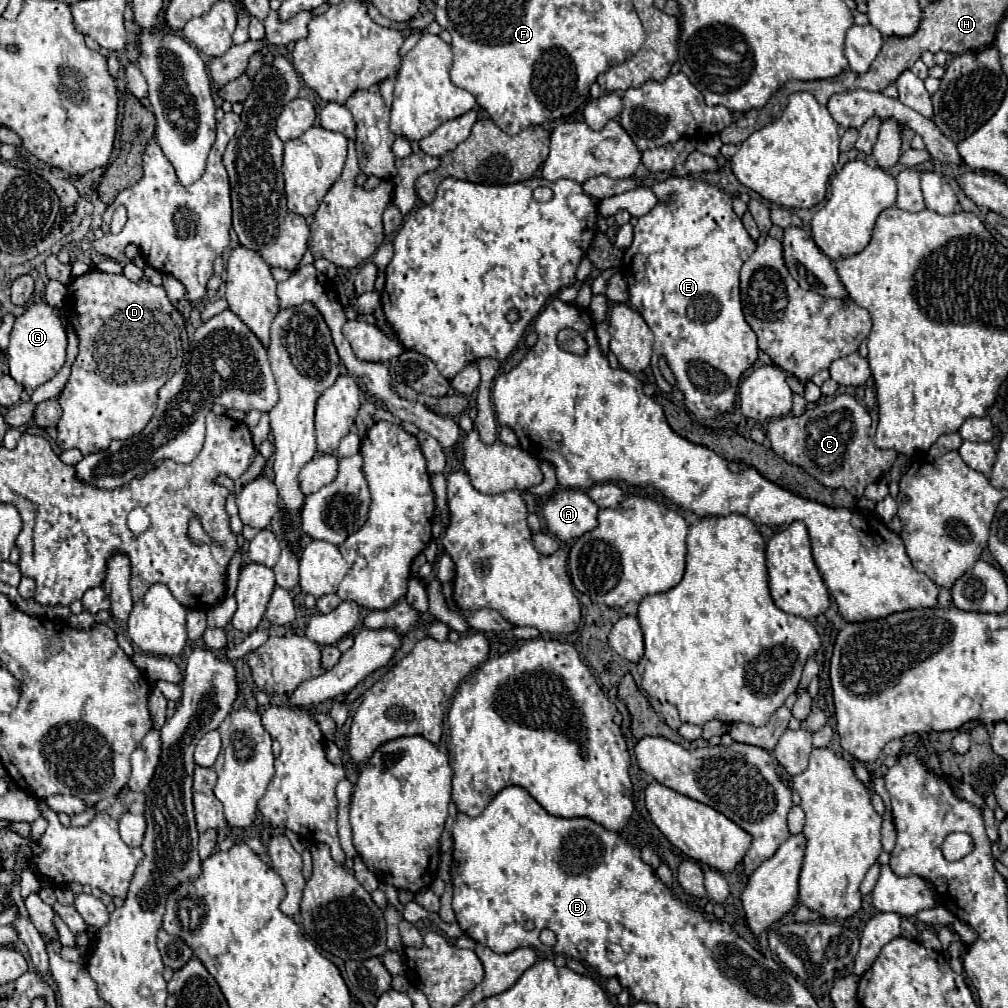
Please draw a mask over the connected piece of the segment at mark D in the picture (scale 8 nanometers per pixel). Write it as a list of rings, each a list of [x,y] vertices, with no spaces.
[[[90,270],[68,284],[64,312],[80,338],[80,352],[68,382],[58,396],[62,418],[58,422],[56,444],[62,450],[78,448],[86,456],[94,450],[106,450],[114,438],[126,440],[140,434],[150,422],[156,408],[158,390],[182,364],[184,320],[170,304],[162,286],[154,286],[148,280],[136,284],[124,274],[106,274],[100,270]]]

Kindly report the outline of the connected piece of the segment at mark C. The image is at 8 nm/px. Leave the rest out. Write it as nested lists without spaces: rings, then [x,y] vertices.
[[[840,394],[838,398],[816,404],[802,416],[782,416],[770,420],[766,434],[770,436],[772,450],[784,458],[788,464],[804,468],[812,478],[816,478],[826,488],[846,488],[854,498],[860,498],[864,488],[890,470],[898,452],[876,448],[870,436],[870,414],[868,410],[850,394]]]

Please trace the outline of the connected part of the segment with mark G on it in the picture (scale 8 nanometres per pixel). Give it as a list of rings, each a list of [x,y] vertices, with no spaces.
[[[34,302],[30,304],[22,316],[16,318],[14,328],[10,332],[10,344],[6,348],[6,358],[8,358],[8,368],[10,368],[10,376],[22,384],[24,388],[38,388],[40,384],[48,382],[50,378],[54,378],[58,374],[58,370],[64,366],[66,362],[66,330],[62,324],[62,310],[60,314],[46,302]]]

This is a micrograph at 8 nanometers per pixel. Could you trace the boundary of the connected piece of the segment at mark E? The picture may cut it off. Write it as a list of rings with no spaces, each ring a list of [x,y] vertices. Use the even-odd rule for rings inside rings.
[[[672,176],[660,184],[656,184],[652,188],[652,192],[658,198],[658,204],[642,218],[638,218],[638,224],[634,226],[634,240],[630,244],[630,248],[624,252],[624,264],[622,264],[622,276],[628,280],[628,292],[630,292],[630,304],[640,310],[640,314],[644,316],[646,324],[650,326],[652,334],[654,334],[654,348],[652,348],[652,372],[656,378],[656,384],[662,392],[670,392],[670,384],[662,378],[660,370],[658,370],[658,358],[660,354],[664,354],[664,358],[668,360],[674,376],[676,376],[676,386],[678,390],[684,394],[686,398],[686,406],[696,414],[696,416],[708,416],[708,414],[718,414],[718,412],[726,412],[734,406],[736,400],[736,392],[738,392],[738,384],[740,384],[740,376],[756,362],[758,358],[758,344],[756,344],[756,334],[754,330],[746,324],[744,314],[742,314],[742,306],[740,306],[740,268],[742,264],[750,258],[750,254],[756,250],[756,242],[748,236],[748,232],[744,230],[740,218],[734,214],[732,210],[732,198],[728,194],[724,194],[722,190],[718,190],[716,186],[710,186],[706,182],[700,180],[690,180],[690,178],[680,178],[680,176]]]

